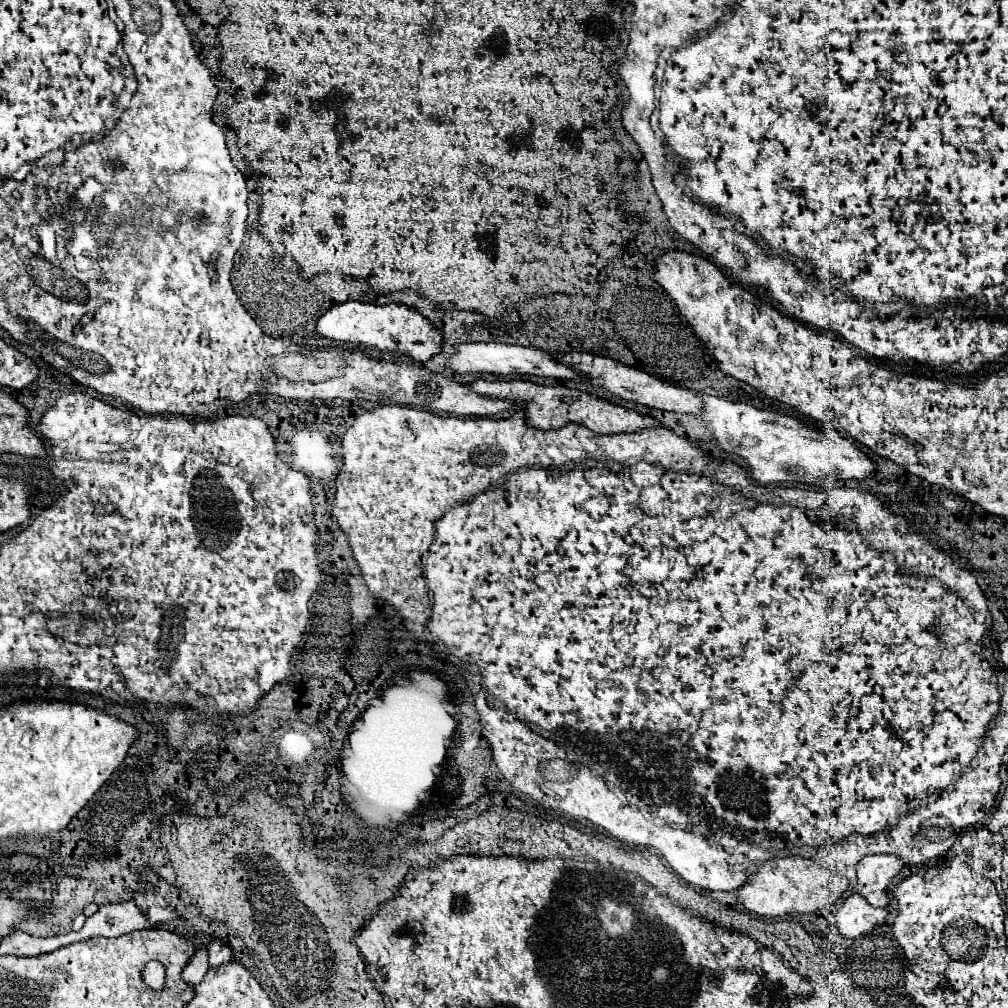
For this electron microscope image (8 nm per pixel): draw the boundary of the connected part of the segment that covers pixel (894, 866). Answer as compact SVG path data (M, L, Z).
M866 856L858 862L858 892L872 906L888 906L888 884L906 864L898 856Z

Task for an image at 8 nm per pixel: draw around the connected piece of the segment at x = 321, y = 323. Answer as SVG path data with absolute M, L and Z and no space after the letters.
M366 302L336 304L318 320L318 332L332 340L368 344L388 352L398 352L402 348L402 354L422 364L442 352L442 330L436 328L418 310L406 304L386 304L386 306L374 306Z

